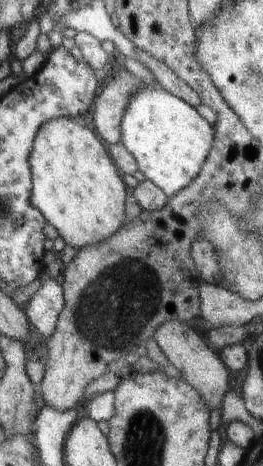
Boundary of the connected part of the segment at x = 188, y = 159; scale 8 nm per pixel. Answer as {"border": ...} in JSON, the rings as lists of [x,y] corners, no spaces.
{"border":[[[142,86],[133,95],[121,120],[121,143],[136,158],[142,174],[159,186],[168,199],[186,188],[198,176],[215,139],[214,125],[210,125],[198,111],[182,99],[160,86]]]}

